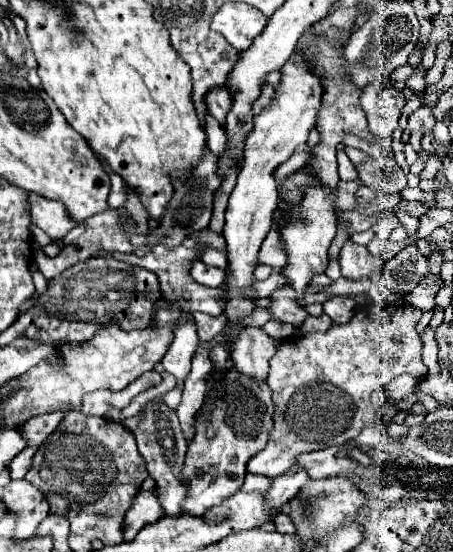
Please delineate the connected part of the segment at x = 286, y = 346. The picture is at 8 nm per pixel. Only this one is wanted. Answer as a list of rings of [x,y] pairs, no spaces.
[[[367,303],[367,307],[361,307],[345,325],[333,325],[325,333],[307,333],[305,337],[295,337],[277,345],[277,353],[271,359],[271,369],[267,377],[267,385],[273,393],[275,405],[273,429],[269,431],[269,441],[265,449],[249,459],[247,473],[277,477],[285,473],[301,453],[327,449],[355,439],[365,425],[367,405],[371,402],[386,402],[384,387],[389,381],[403,373],[423,379],[427,375],[427,367],[421,361],[421,337],[415,329],[419,319],[421,309],[413,305],[385,307],[377,303]]]

